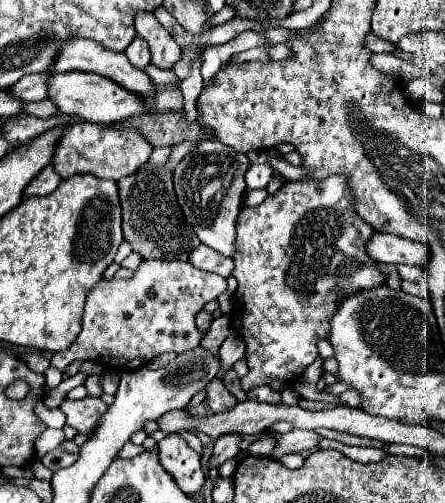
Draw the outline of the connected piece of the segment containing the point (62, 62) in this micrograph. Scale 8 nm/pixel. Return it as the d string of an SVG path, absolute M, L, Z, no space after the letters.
M68 38L62 44L60 52L56 54L52 70L54 72L74 72L74 70L78 70L78 72L100 74L100 76L106 76L106 78L114 80L116 84L120 84L122 88L126 88L130 92L138 92L138 94L142 94L146 98L154 96L152 82L140 68L134 68L124 54L116 54L116 52L110 52L110 50L104 50L104 46L100 46L98 42L92 42L90 38L86 38L86 40L84 38Z

